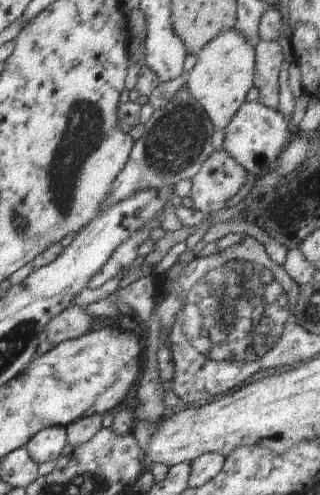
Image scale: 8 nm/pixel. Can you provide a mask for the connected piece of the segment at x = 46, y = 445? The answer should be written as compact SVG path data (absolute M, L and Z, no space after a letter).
M53 426L36 433L25 446L33 461L41 464L56 461L67 445L67 427Z

